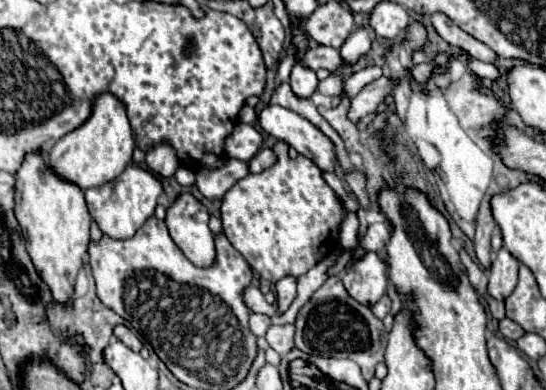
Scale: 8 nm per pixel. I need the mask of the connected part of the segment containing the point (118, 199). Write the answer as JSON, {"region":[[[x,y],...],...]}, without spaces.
{"region":[[[129,164],[125,172],[113,182],[87,188],[85,200],[87,200],[89,214],[95,218],[103,234],[109,234],[111,238],[131,238],[143,226],[143,222],[155,212],[157,198],[161,194],[163,194],[161,180],[151,170],[139,164]]]}

